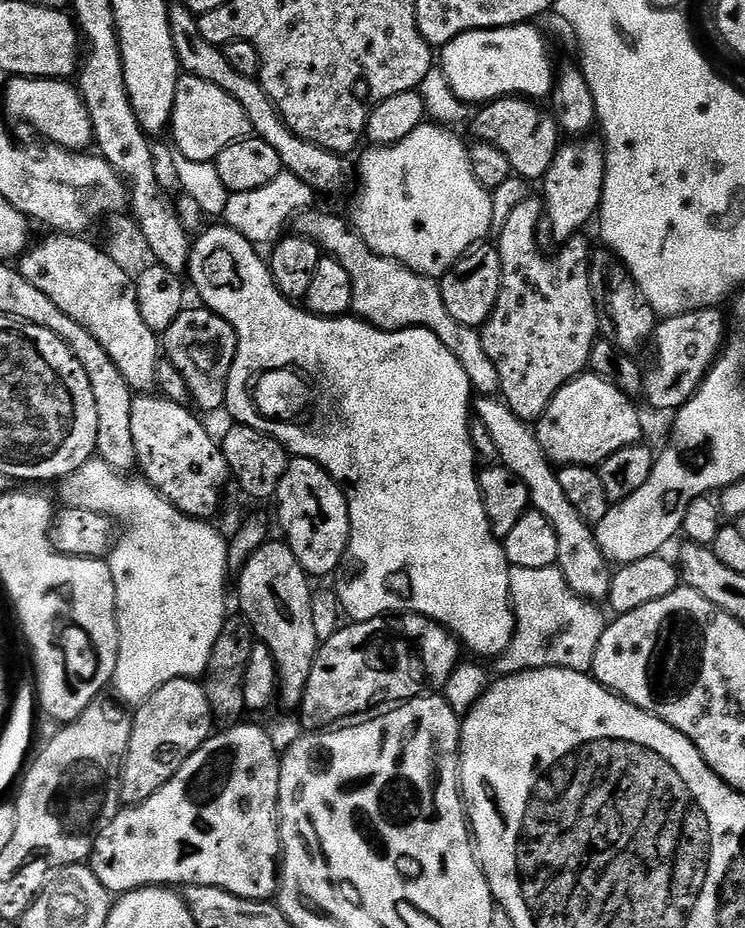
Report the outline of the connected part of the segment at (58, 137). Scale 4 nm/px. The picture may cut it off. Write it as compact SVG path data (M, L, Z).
M14 76L4 88L4 108L16 120L41 132L45 141L57 148L84 150L93 143L92 123L80 89L75 83L63 80L42 80L34 76Z

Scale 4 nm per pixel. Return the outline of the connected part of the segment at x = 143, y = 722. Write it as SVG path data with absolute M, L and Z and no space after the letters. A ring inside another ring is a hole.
M199 679L166 682L143 704L135 709L130 730L130 746L124 755L124 771L120 773L120 803L135 806L146 802L180 767L213 735L214 717L206 690Z

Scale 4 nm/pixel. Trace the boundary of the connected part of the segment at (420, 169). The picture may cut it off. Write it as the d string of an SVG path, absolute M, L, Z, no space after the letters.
M425 122L419 124L414 130L410 130L410 134L406 134L406 138L402 138L402 142L397 144L385 144L383 146L369 147L369 152L360 160L360 168L358 164L358 184L360 180L360 197L356 200L356 213L350 216L350 223L356 232L364 239L366 246L370 246L370 250L374 250L379 256L385 256L391 260L397 260L399 264L405 264L410 271L419 272L421 276L431 276L439 278L445 272L450 271L453 264L464 255L465 252L472 251L477 244L485 239L484 235L492 232L491 226L491 202L492 192L482 187L474 178L474 170L470 166L470 158L468 157L469 149L464 148L464 144L455 136L455 131L449 130L447 127L441 126L435 122Z

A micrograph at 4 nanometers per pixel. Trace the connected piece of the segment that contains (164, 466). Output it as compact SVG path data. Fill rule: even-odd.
M140 394L130 406L130 427L134 434L136 462L143 479L158 490L182 514L195 520L208 520L224 500L224 487L230 484L223 447L208 433L195 411L170 402L159 394Z

